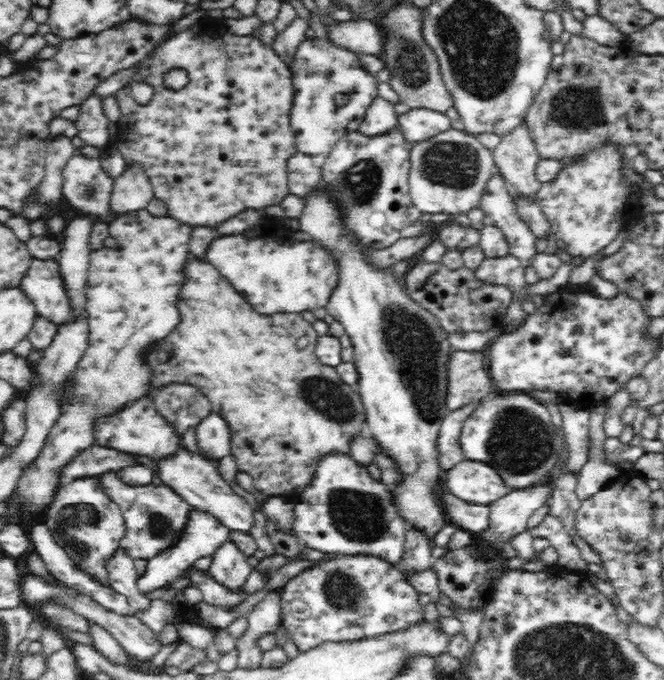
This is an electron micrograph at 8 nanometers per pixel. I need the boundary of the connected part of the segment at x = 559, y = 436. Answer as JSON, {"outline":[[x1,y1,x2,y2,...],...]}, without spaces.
{"outline":[[497,390,477,401,470,416,464,422,460,445,466,460,483,460,491,464,511,489,524,488,540,482,546,473,559,466,560,456,570,454,566,432,563,426,556,426,552,422,552,412,548,410,546,403,534,397,532,392,521,390]]}

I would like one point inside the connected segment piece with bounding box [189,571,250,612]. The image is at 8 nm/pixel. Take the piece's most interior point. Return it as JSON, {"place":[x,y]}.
{"place":[229,599]}

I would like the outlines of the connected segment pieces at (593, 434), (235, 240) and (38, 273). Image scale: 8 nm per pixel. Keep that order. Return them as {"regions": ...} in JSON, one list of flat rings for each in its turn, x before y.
{"regions":[[[590,407,588,411,590,416,588,460,576,476,576,493,581,500,586,500,588,496,592,496,594,492,601,490,602,486,616,482,621,470,620,467,611,464,606,459,603,407]],[[250,234,222,236,208,248,208,262,226,276,236,290,256,306,256,310,272,312,313,311,326,307,336,286,340,284,340,259,330,249,314,241,299,241,291,235,280,238,250,238]],[[36,257,21,284,32,297,39,316,46,320,66,326,82,318,60,272,58,257]]]}

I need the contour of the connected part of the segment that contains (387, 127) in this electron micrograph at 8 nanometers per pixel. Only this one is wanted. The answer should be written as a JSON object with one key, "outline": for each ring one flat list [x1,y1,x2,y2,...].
{"outline":[[378,97,369,106,357,131,364,136,374,138,386,136,394,130,397,130,397,114,393,103]]}

